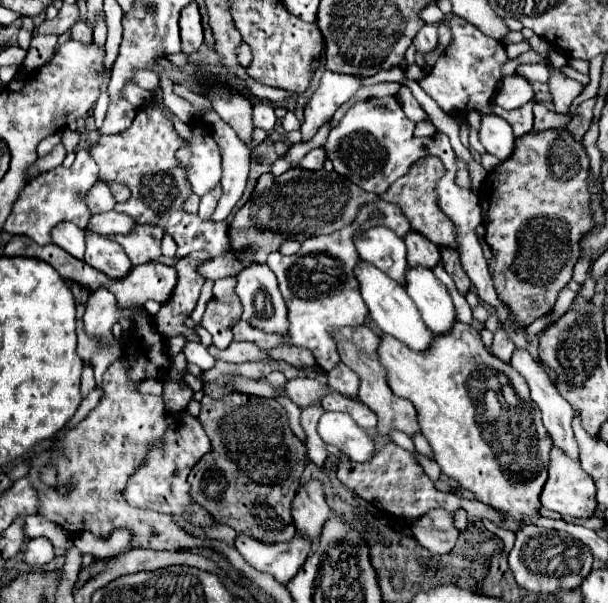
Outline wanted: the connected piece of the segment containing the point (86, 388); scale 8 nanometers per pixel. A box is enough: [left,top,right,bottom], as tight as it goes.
[81,363,95,397]

